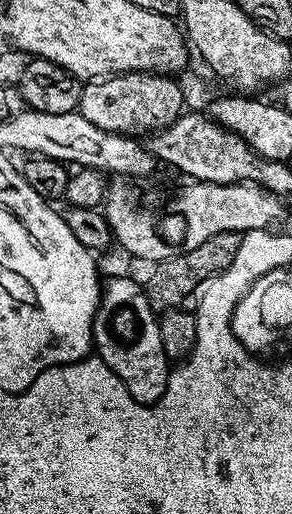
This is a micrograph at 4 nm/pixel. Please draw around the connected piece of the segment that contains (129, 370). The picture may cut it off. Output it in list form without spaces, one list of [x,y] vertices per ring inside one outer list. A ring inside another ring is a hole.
[[[116,276],[103,285],[100,305],[92,323],[95,355],[126,386],[130,398],[139,404],[153,405],[166,394],[170,361],[164,353],[157,309],[147,298],[145,289],[128,276]]]

